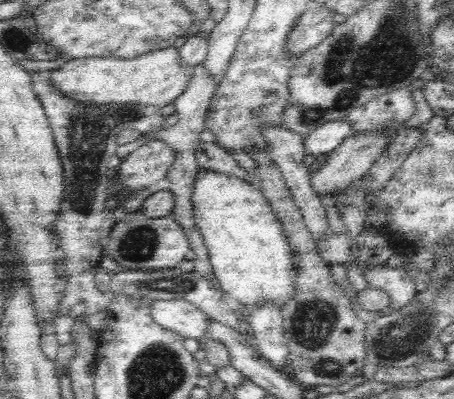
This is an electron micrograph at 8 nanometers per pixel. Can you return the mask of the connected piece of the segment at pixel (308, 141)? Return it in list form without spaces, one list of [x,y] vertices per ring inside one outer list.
[[[346,119],[330,121],[318,126],[303,137],[304,156],[330,153],[344,138],[348,137],[350,130],[350,122]]]

